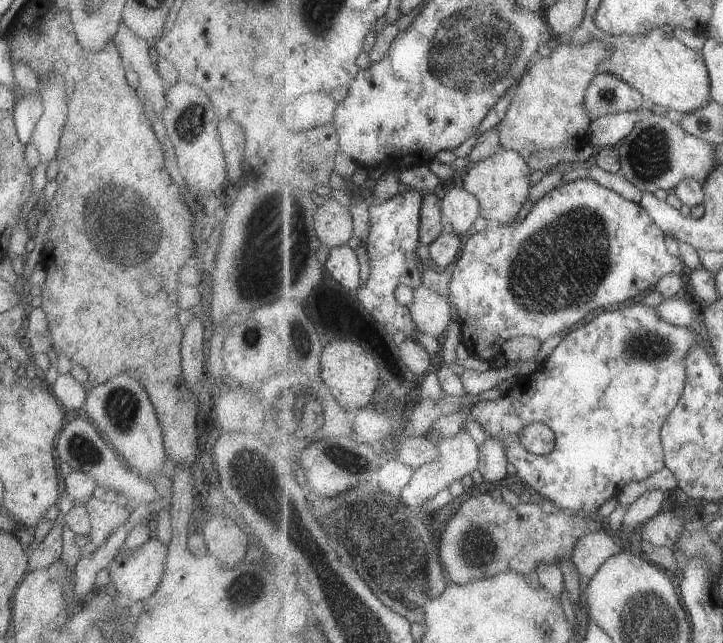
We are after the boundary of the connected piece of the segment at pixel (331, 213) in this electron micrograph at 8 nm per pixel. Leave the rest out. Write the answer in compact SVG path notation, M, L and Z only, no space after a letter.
M321 200L316 212L315 228L326 247L343 246L353 238L353 216L349 208L337 200Z

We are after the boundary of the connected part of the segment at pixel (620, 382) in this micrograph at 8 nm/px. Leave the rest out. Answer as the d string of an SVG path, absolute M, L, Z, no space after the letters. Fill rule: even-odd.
M638 302L619 307L617 310L610 312L603 311L590 322L584 324L584 326L577 327L577 330L573 330L564 337L561 344L554 350L554 353L537 370L533 370L531 374L523 377L518 375L515 382L512 383L512 387L502 393L500 398L491 401L475 401L471 406L471 410L469 410L469 419L475 420L486 435L495 436L495 438L503 440L503 444L507 446L507 458L515 467L515 473L535 496L553 501L553 505L570 513L593 515L593 512L597 512L609 498L617 497L629 482L643 481L666 467L662 429L669 414L673 412L673 409L683 396L688 381L687 358L689 358L689 350L695 344L695 340L699 340L699 336L689 326L673 326L671 322L665 322L659 316L655 306L651 307ZM534 422L548 424L551 430L556 432L555 448L548 455L536 455L527 452L527 448L519 442L521 429L527 428L527 425Z

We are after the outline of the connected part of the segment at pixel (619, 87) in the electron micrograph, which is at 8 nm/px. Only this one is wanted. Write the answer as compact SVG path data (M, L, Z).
M598 73L587 88L585 110L591 122L608 114L643 109L648 100L640 90L613 74Z

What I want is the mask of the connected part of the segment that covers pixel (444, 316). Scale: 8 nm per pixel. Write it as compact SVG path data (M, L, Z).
M423 285L413 291L413 302L408 307L412 311L418 333L435 338L444 334L453 320L450 299Z

